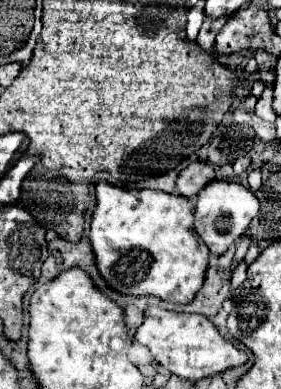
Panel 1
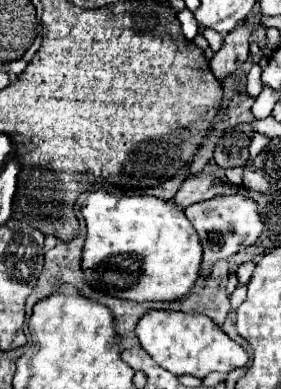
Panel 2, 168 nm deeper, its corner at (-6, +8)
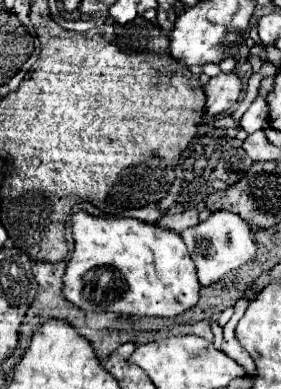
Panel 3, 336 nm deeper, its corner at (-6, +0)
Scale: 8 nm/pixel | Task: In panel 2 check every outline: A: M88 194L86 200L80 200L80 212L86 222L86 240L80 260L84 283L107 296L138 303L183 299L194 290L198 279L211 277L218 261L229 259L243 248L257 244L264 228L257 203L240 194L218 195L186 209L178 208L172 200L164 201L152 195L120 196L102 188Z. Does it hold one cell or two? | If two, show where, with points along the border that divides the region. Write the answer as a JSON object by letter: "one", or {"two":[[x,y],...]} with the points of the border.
{"A":{"two":[[185,209],[184,215],[200,240],[202,250],[201,277]]}}

